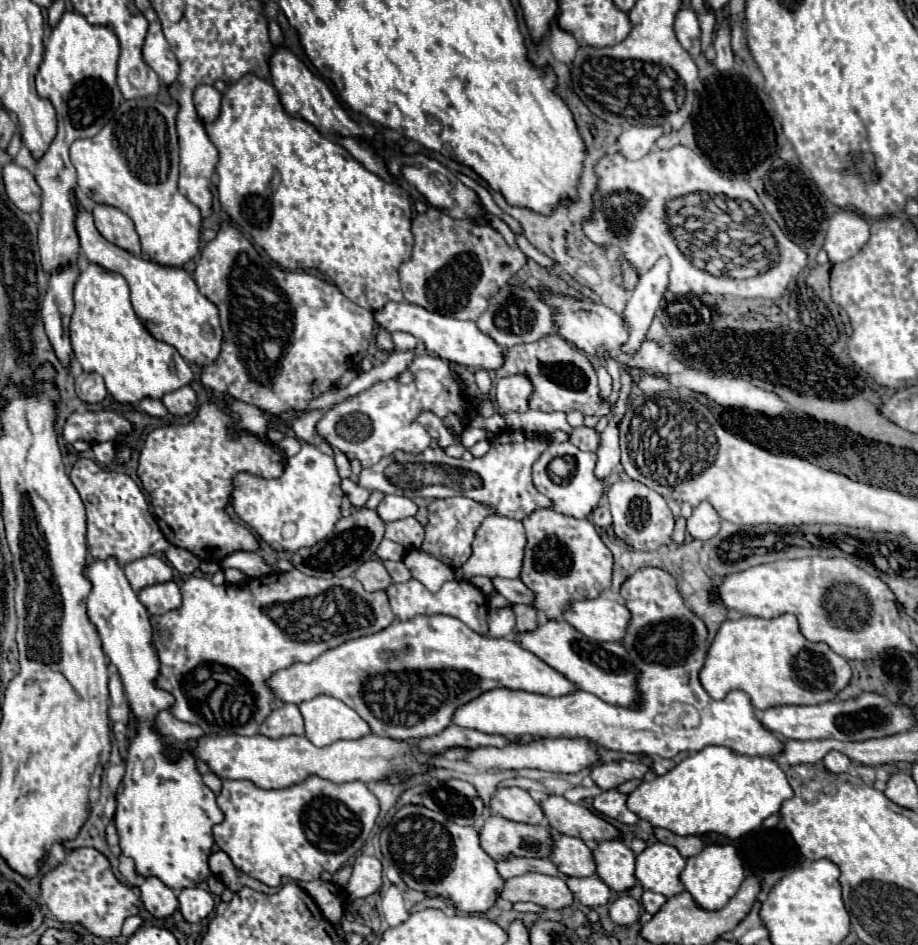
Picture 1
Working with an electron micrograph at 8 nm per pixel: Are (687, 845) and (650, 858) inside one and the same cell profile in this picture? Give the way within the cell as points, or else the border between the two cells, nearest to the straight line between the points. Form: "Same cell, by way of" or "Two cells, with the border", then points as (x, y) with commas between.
Two cells, with the border (659, 841), (664, 840), (666, 844), (675, 846), (678, 852), (687, 859)

